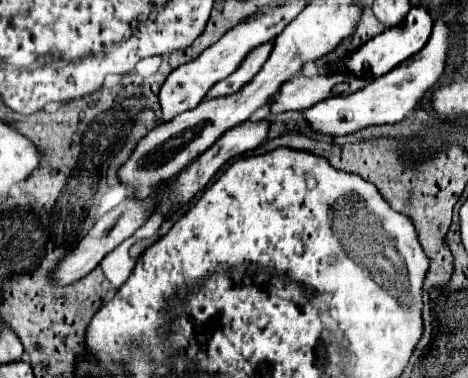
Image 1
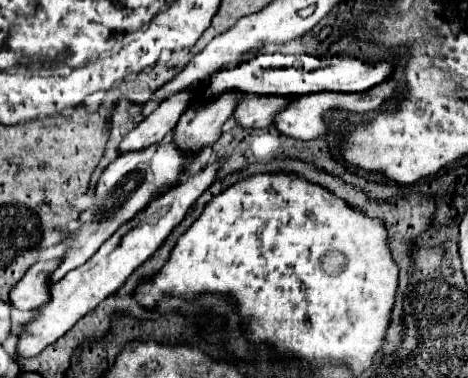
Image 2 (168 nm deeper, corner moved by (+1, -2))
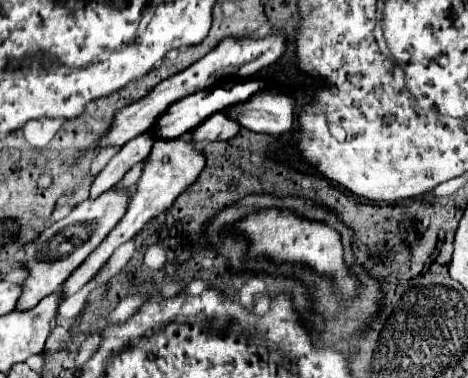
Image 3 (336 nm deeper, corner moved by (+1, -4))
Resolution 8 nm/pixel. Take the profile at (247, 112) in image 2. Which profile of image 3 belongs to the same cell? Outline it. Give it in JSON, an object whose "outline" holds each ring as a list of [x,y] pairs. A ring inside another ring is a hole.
{"outline":[[[217,112],[213,116],[209,116],[201,126],[197,126],[191,132],[191,138],[195,142],[201,140],[231,140],[239,134],[239,124],[235,124],[225,112]]]}

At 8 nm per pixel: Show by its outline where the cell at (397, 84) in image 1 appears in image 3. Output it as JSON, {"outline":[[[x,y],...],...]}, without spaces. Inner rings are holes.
{"outline":[[[263,92],[243,104],[227,108],[225,112],[247,130],[271,136],[283,136],[293,130],[295,104],[297,100],[293,96]]]}

